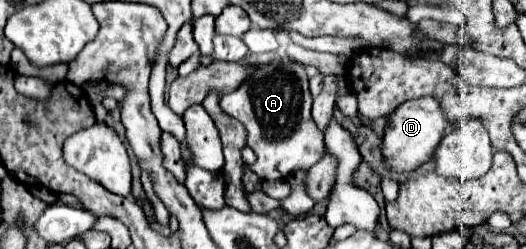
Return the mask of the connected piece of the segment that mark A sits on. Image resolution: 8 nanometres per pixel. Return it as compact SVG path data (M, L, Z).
M271 62L267 66L259 66L249 80L245 80L241 84L241 88L223 94L221 98L221 108L241 120L247 128L247 146L255 152L257 160L255 164L247 166L249 170L253 170L261 180L281 180L291 176L291 172L297 170L309 170L313 164L317 164L323 158L323 134L317 128L317 124L313 122L311 116L311 92L309 92L309 80L307 74L303 70L303 64L293 64L289 68L289 64L285 62Z

